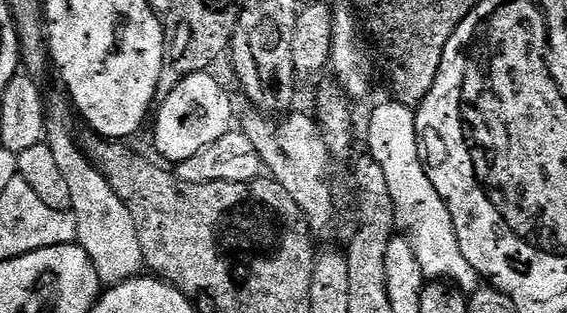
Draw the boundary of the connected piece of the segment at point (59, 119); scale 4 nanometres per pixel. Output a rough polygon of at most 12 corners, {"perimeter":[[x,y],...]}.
{"perimeter":[[64,98],[45,137],[71,189],[77,242],[102,284],[145,267],[127,205],[73,136]]}

